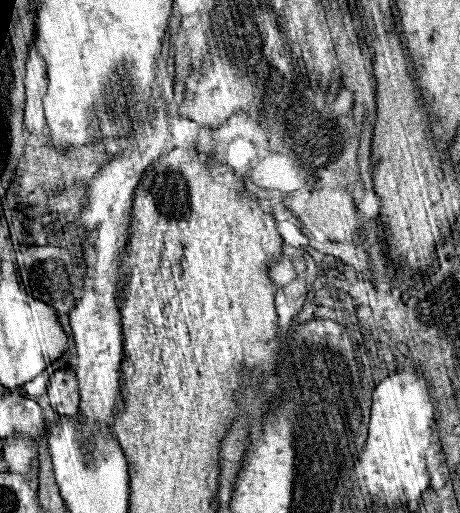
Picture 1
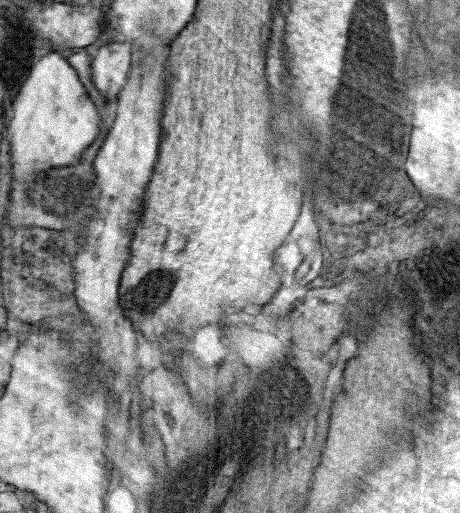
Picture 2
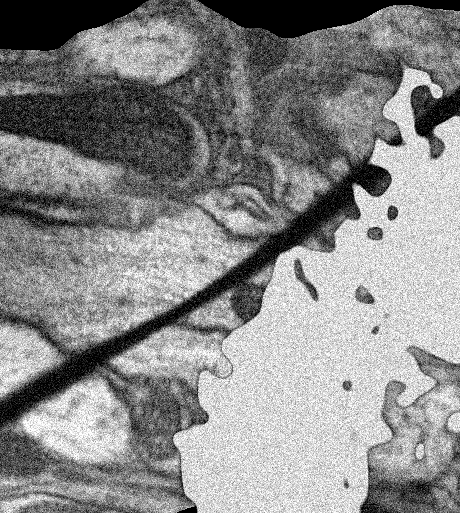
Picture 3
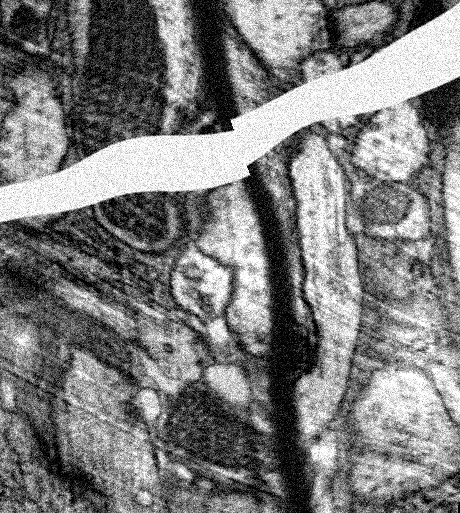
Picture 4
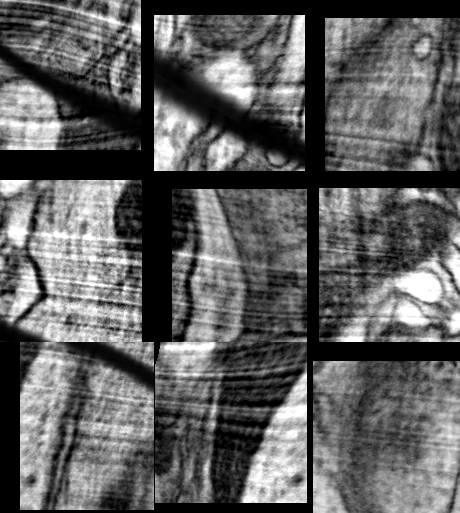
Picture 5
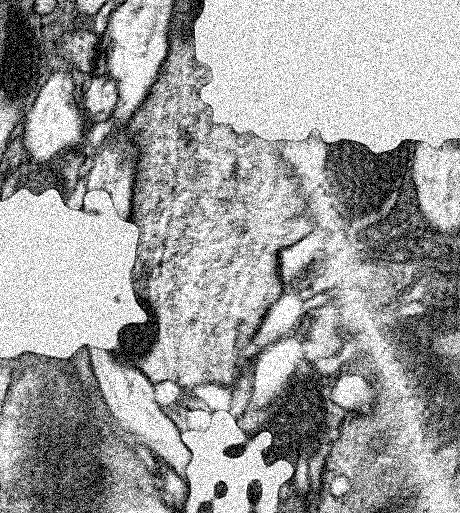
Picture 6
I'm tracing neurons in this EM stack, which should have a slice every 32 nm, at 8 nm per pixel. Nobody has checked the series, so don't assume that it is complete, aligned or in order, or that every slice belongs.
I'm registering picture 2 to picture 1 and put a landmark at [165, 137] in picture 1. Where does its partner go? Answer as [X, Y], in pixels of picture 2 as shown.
[131, 343]

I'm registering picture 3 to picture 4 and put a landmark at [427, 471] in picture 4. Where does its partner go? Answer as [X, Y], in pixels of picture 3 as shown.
[439, 443]

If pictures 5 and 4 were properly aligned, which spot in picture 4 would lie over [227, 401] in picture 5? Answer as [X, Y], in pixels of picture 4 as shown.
[94, 67]

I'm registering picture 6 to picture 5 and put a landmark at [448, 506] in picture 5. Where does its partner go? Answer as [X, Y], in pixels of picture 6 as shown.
[11, 385]

